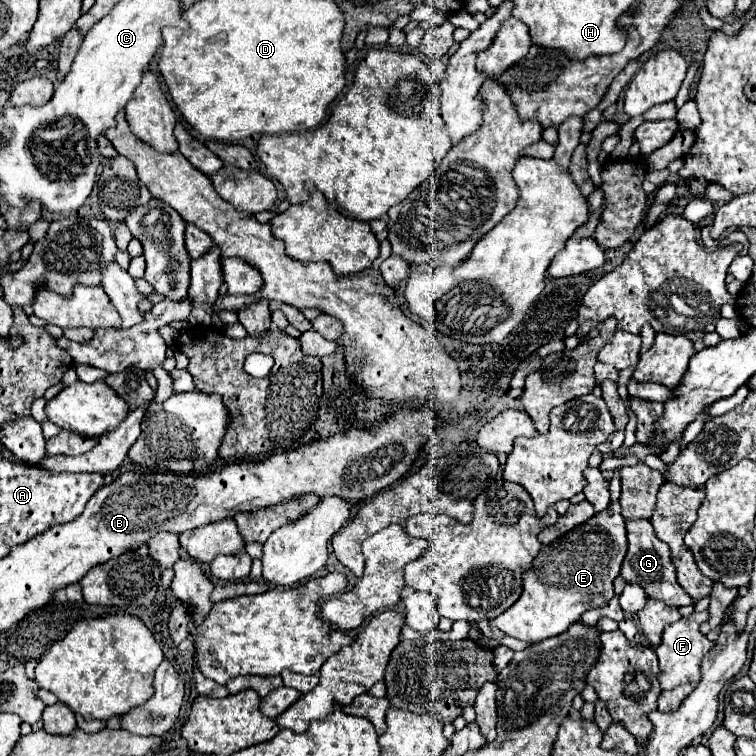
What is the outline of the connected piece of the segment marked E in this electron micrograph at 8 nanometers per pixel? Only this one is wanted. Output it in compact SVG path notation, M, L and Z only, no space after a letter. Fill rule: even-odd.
M612 496L612 502L604 512L596 514L556 542L542 546L540 554L532 562L532 568L524 572L522 596L490 624L506 636L528 644L566 632L586 610L604 606L614 596L612 582L620 574L626 548L626 520L620 514L618 498Z

